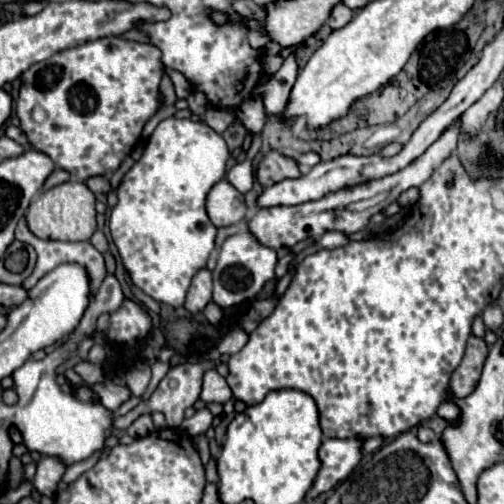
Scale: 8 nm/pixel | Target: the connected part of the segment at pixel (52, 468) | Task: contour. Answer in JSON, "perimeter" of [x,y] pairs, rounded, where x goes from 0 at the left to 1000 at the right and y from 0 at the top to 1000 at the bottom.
{"perimeter":[[[81,905],[73,917],[73,940],[65,952],[65,964],[85,980],[85,984],[109,984],[113,960],[133,933],[133,921],[121,909],[109,905]]]}

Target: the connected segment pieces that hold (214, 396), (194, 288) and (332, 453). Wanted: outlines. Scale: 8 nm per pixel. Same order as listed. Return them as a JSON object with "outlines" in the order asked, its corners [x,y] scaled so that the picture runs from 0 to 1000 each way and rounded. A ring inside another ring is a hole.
{"outlines":[[[[415,734],[403,746],[403,778],[399,778],[399,794],[403,798],[435,798],[446,802],[450,794],[458,794],[458,770],[450,762],[450,754],[431,738],[431,734]]],[[[399,532],[387,544],[387,552],[379,560],[379,571],[371,579],[367,611],[375,619],[399,619],[411,607],[411,599],[419,595],[419,579],[423,579],[423,571],[419,571],[419,540],[411,532]]],[[[645,869],[633,889],[637,933],[621,968],[609,976],[609,988],[625,988],[681,956],[712,921],[720,905],[720,877],[720,869]]]]}

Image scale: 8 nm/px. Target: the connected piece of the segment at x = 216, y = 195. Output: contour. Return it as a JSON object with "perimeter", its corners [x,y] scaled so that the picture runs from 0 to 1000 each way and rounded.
{"perimeter":[[[446,353],[435,357],[411,385],[411,425],[419,440],[438,448],[458,448],[474,437],[482,437],[490,421],[490,409],[482,401],[482,385],[458,369]]]}

